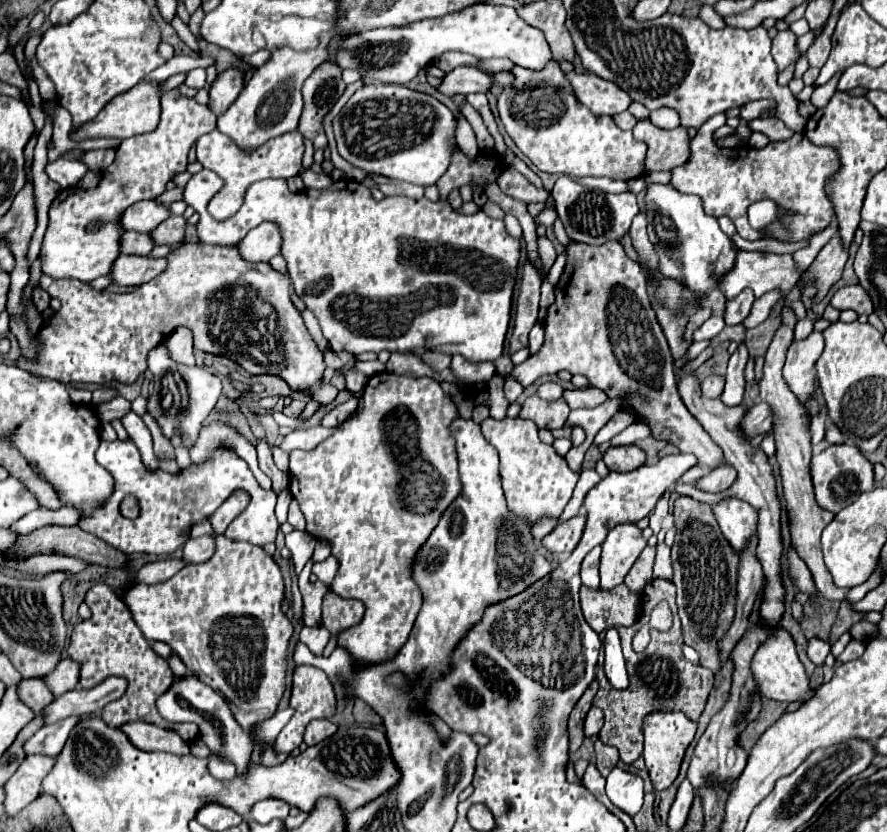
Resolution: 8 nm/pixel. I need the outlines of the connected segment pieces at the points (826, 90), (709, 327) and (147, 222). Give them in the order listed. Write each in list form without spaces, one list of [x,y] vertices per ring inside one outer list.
[[[838,73],[838,75],[834,75],[834,79],[830,79],[826,85],[822,85],[822,87],[816,87],[816,89],[814,89],[814,93],[812,93],[812,97],[810,97],[810,103],[812,103],[814,107],[824,107],[824,105],[830,101],[830,97],[832,97],[832,95],[834,95],[834,91],[836,91],[838,77],[840,77],[840,73]]]
[[[713,289],[709,293],[709,298],[718,298],[718,305],[714,305],[714,315],[704,321],[696,331],[694,331],[694,341],[702,339],[712,339],[724,329],[724,294],[719,289]]]
[[[138,201],[130,205],[122,217],[122,227],[126,231],[154,231],[162,221],[170,217],[170,209],[158,201]]]

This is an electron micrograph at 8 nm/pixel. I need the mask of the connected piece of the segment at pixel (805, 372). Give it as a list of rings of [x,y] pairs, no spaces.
[[[810,333],[806,339],[794,339],[786,353],[786,363],[782,377],[788,383],[790,391],[800,399],[802,407],[808,413],[809,424],[811,420],[810,405],[808,401],[814,399],[816,391],[816,361],[824,351],[824,337],[822,333]]]

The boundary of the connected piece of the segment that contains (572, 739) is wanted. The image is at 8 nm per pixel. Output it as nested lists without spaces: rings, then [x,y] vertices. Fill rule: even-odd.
[[[592,681],[570,713],[568,720],[569,752],[575,752],[582,745],[582,739],[584,739],[582,723],[584,723],[584,717],[586,717],[588,709],[592,707],[592,699],[594,699],[596,691],[598,691],[598,683]]]

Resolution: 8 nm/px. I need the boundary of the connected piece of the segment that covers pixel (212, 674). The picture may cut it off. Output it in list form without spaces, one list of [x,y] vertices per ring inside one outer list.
[[[216,535],[216,553],[210,561],[198,565],[186,565],[168,581],[156,585],[138,583],[122,593],[122,599],[130,607],[134,621],[142,629],[148,641],[164,641],[182,659],[190,675],[210,685],[218,695],[226,699],[238,725],[252,735],[256,723],[270,719],[286,691],[286,659],[288,643],[292,637],[292,623],[280,611],[284,595],[284,579],[280,567],[262,547],[254,547],[242,541],[230,541],[224,535]]]

